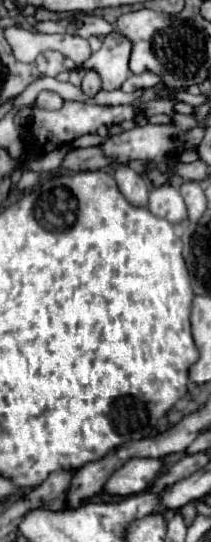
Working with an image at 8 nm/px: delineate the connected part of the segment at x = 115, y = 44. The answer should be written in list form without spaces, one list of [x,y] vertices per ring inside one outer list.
[[[112,31],[112,35],[104,37],[102,47],[96,53],[92,53],[92,57],[84,65],[74,65],[72,69],[96,71],[102,79],[102,89],[116,91],[130,75],[128,69],[130,51],[132,51],[130,41],[118,31]]]

